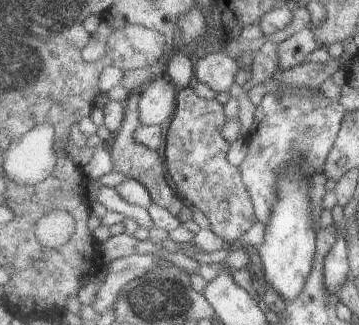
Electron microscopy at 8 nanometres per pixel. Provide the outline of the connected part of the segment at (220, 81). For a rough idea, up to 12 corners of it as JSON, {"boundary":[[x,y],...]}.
{"boundary":[[224,52],[195,59],[195,81],[216,94],[236,85],[239,63]]}

